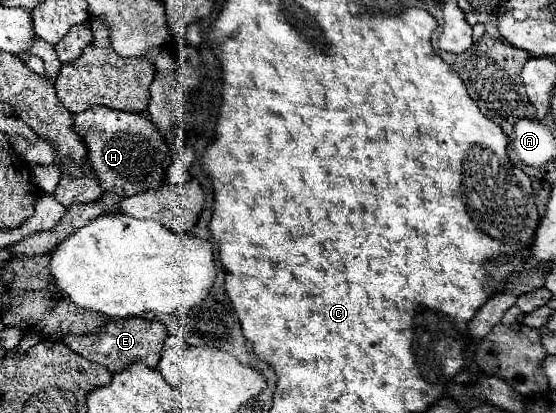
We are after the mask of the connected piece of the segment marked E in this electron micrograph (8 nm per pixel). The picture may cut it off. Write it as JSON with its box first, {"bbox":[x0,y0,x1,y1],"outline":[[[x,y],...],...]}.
{"bbox":[61,316,167,372],"outline":[[[135,316],[135,318],[125,318],[125,320],[109,320],[107,324],[103,324],[99,328],[97,334],[67,334],[61,340],[71,350],[81,354],[83,358],[87,358],[91,362],[97,362],[111,372],[111,370],[129,368],[137,360],[143,360],[151,368],[155,368],[159,358],[161,358],[161,348],[163,348],[165,338],[167,338],[167,330],[159,320],[149,320],[149,318],[141,318],[141,316],[137,318]]]}

